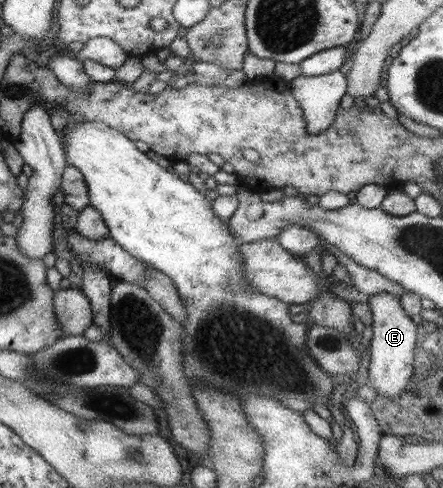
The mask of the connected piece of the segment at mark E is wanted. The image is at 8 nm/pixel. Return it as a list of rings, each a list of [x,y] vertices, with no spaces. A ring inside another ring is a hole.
[[[379,293],[379,295],[370,296],[368,305],[373,316],[373,323],[368,333],[369,353],[371,354],[368,371],[369,384],[377,390],[379,396],[393,401],[396,395],[402,392],[402,389],[409,383],[414,372],[414,358],[417,349],[417,337],[419,337],[417,324],[403,311],[399,297],[391,295],[391,293]]]

